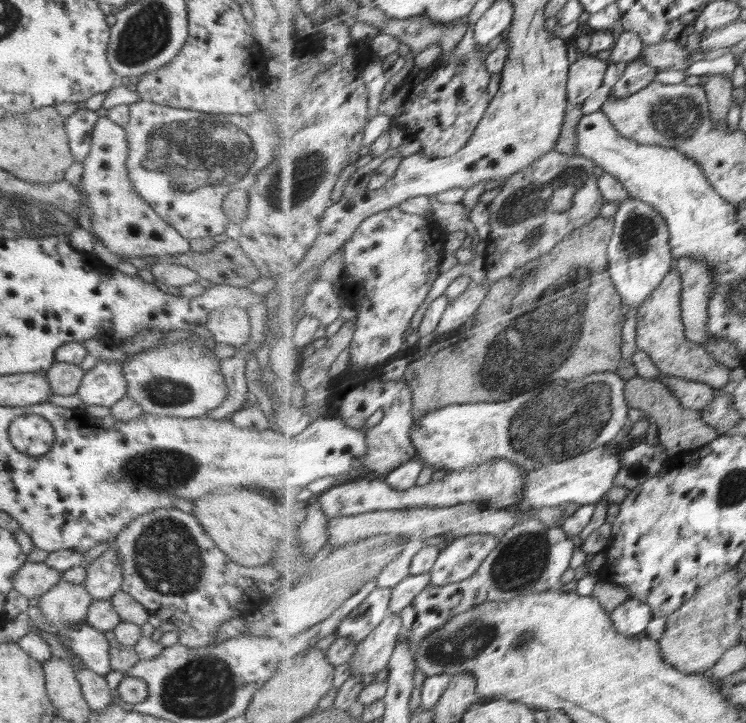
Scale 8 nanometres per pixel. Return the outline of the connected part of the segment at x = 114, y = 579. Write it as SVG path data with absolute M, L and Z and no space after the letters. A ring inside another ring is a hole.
M110 543L109 550L98 556L85 570L87 577L84 584L92 600L110 601L121 592L123 570L114 543Z

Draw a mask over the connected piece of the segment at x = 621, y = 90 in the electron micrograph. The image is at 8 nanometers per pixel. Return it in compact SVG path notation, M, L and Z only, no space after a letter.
M640 59L633 61L629 64L620 82L612 88L611 96L631 97L632 94L639 93L643 88L650 86L656 80L658 73L659 69L648 62Z

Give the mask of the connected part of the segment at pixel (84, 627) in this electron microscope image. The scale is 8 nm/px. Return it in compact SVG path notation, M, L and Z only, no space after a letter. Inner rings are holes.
M87 621L68 629L61 638L67 648L73 650L90 670L105 677L111 671L109 641L103 632L90 626Z

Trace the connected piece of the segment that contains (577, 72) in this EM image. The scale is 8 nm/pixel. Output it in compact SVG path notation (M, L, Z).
M585 57L578 60L571 67L569 77L569 100L582 104L586 102L598 88L605 84L605 76L610 61L600 60L596 57Z

